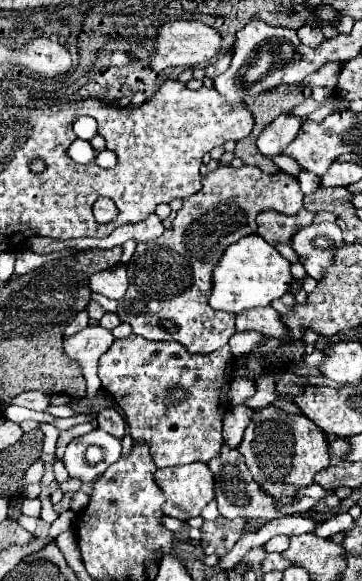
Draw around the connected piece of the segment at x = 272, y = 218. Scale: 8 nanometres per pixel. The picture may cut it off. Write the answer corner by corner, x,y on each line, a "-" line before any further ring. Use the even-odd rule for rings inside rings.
307,209
299,211
299,215
281,215
279,211
261,211
257,215
257,233
271,245
275,245
277,241
289,243
293,233
299,227
305,227
309,223
313,223
315,215

